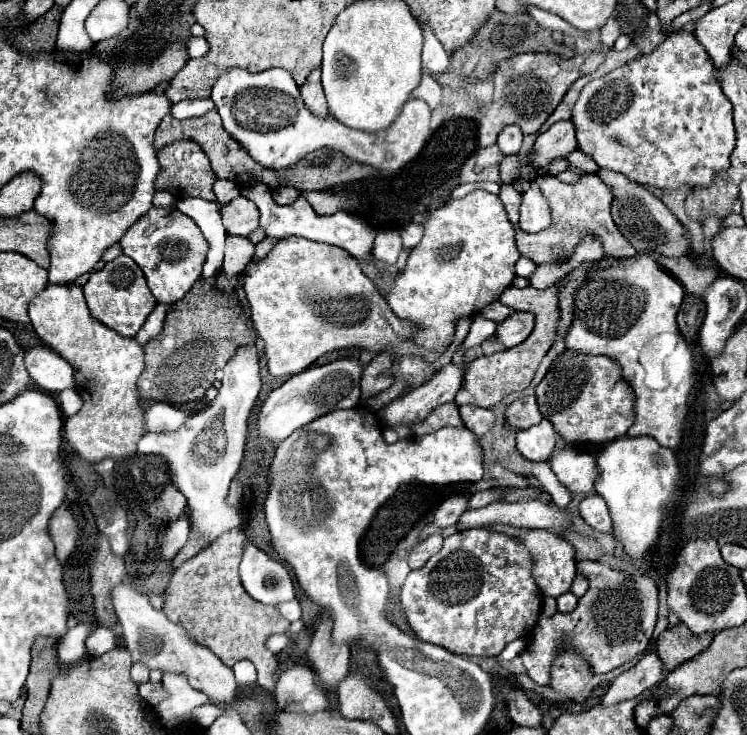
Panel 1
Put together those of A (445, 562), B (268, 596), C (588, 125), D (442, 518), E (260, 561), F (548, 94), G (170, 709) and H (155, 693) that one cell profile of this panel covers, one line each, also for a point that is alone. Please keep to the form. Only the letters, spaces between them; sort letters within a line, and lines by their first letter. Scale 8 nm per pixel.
A
B E
C
D
F
G
H

